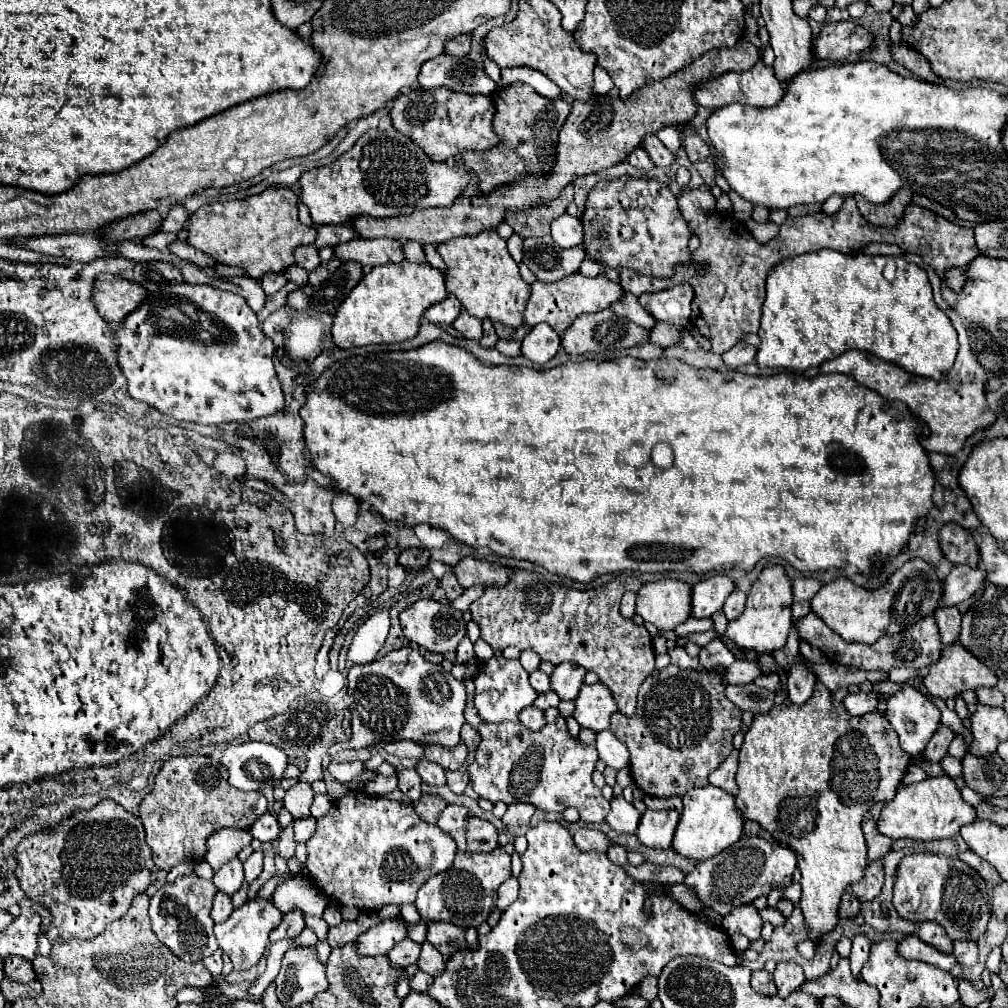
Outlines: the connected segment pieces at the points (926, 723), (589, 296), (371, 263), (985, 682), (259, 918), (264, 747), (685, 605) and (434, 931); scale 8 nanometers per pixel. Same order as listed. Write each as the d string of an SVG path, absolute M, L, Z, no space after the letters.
M902 685L886 699L886 719L900 737L900 747L916 757L940 723L940 709L916 687Z
M572 273L556 283L542 283L534 281L530 285L530 299L524 309L524 321L528 327L534 327L538 323L548 323L554 327L558 335L562 335L572 321L582 313L596 313L606 309L610 303L618 301L624 295L622 287L618 283L612 283L606 275L598 277L584 277L580 273Z
M352 239L348 243L340 243L334 247L334 257L340 261L356 261L364 269L384 265L384 263L400 263L404 259L400 241L392 239Z
M960 643L944 647L940 659L928 667L924 677L928 693L940 699L956 697L968 689L994 687L996 681L998 677Z
M258 897L258 899L252 899L252 901L244 903L242 907L234 909L232 915L224 923L216 923L214 925L216 941L218 941L220 949L230 957L234 969L238 969L238 971L250 969L250 967L254 967L260 961L260 957L266 951L268 933L280 923L280 919L282 919L282 913L274 907L272 899Z
M248 741L242 745L232 745L222 755L222 765L228 769L230 785L240 791L266 791L280 787L280 781L284 779L284 771L288 767L288 755L270 743L260 741Z
M660 579L640 587L636 613L660 631L672 631L692 617L692 587L676 579Z
M428 923L428 941L446 957L454 955L456 951L464 951L466 943L466 929L456 927L454 923Z

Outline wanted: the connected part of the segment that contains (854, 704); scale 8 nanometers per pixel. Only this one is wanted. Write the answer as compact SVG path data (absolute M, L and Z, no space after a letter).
M858 691L858 693L850 693L846 699L844 699L844 707L848 709L850 715L866 715L866 713L872 713L878 709L878 693L876 691L870 691L870 693L864 693L864 691Z

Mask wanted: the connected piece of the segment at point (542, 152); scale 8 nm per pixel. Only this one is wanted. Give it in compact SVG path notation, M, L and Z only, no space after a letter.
M512 83L508 87L496 89L492 95L496 115L494 133L500 143L486 151L464 151L462 159L466 169L470 169L478 181L482 193L498 191L504 185L522 181L526 177L548 177L556 163L556 143L560 127L570 115L570 103L564 99L540 97L526 83Z

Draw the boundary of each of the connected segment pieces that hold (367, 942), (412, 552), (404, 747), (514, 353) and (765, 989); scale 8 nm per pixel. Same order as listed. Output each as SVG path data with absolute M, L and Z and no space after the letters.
M396 917L396 919L384 919L376 927L368 929L358 937L358 953L360 955L386 955L388 949L392 949L398 941L408 937L408 921Z
M412 547L412 549L404 549L404 551L400 553L398 563L400 563L404 569L412 571L412 569L424 567L424 565L428 563L428 559L430 559L428 549L424 549L424 547Z
M408 739L396 741L396 743L386 743L384 751L398 757L398 759L408 759L408 757L422 759L424 757L424 745L422 743L412 743Z
M500 339L496 343L496 349L502 355L506 355L506 357L518 357L520 355L520 343L518 341L504 341L504 339Z
M760 969L760 971L752 973L752 989L758 991L760 995L776 995L774 979L766 969Z

